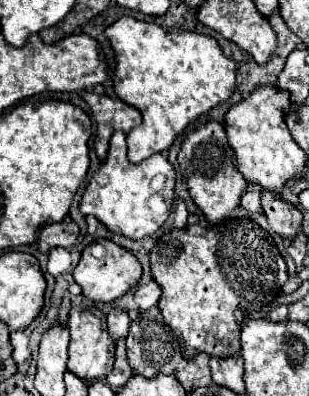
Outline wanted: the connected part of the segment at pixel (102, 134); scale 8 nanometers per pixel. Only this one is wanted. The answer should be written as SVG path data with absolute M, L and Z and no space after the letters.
M82 94L82 98L88 102L94 118L96 118L96 154L100 160L106 160L108 152L108 140L112 132L122 130L124 134L130 132L134 126L142 122L142 114L122 102L120 98L110 98L110 96L96 96L96 94Z

